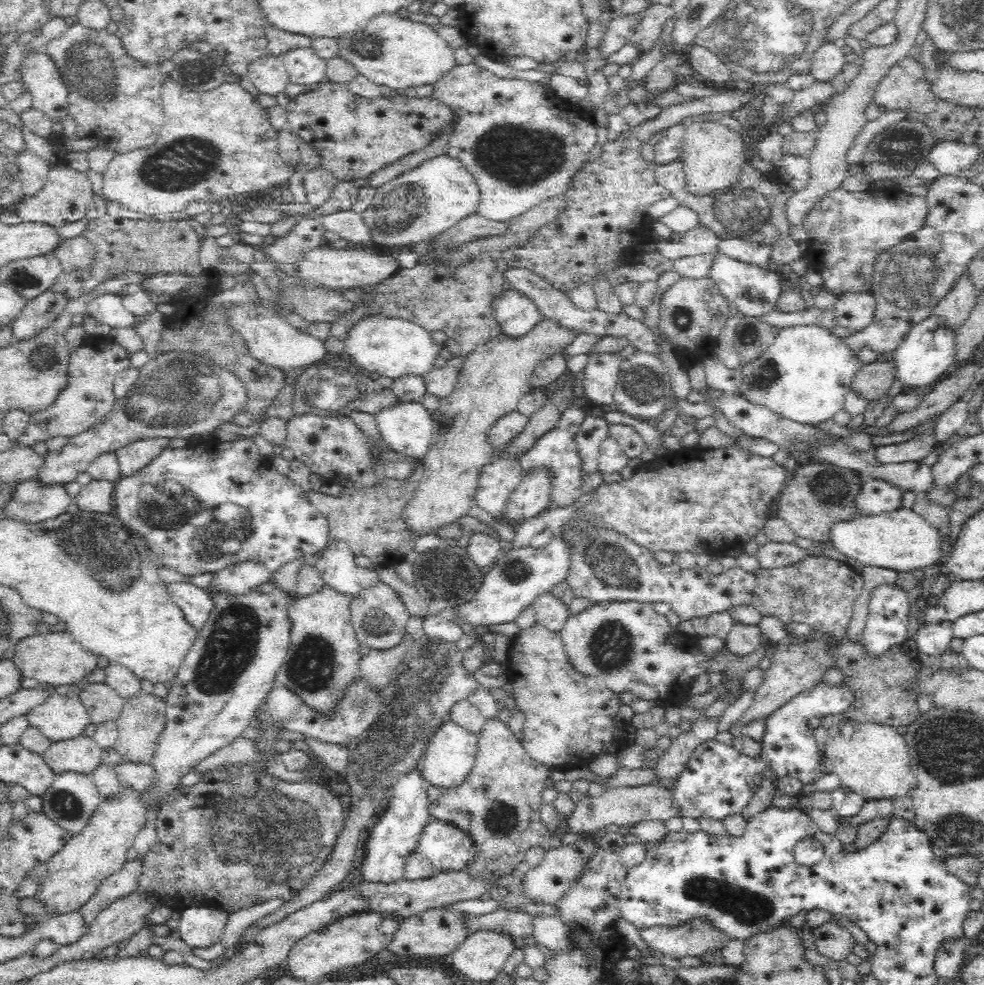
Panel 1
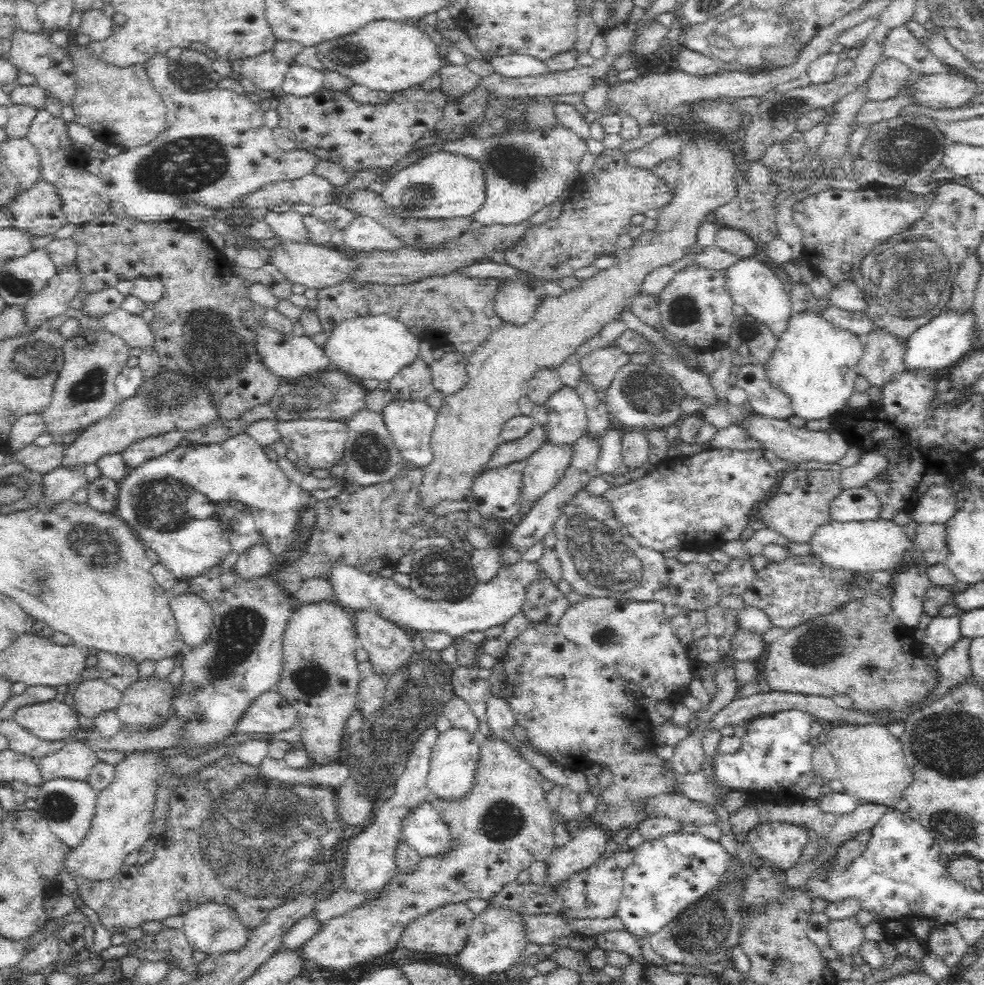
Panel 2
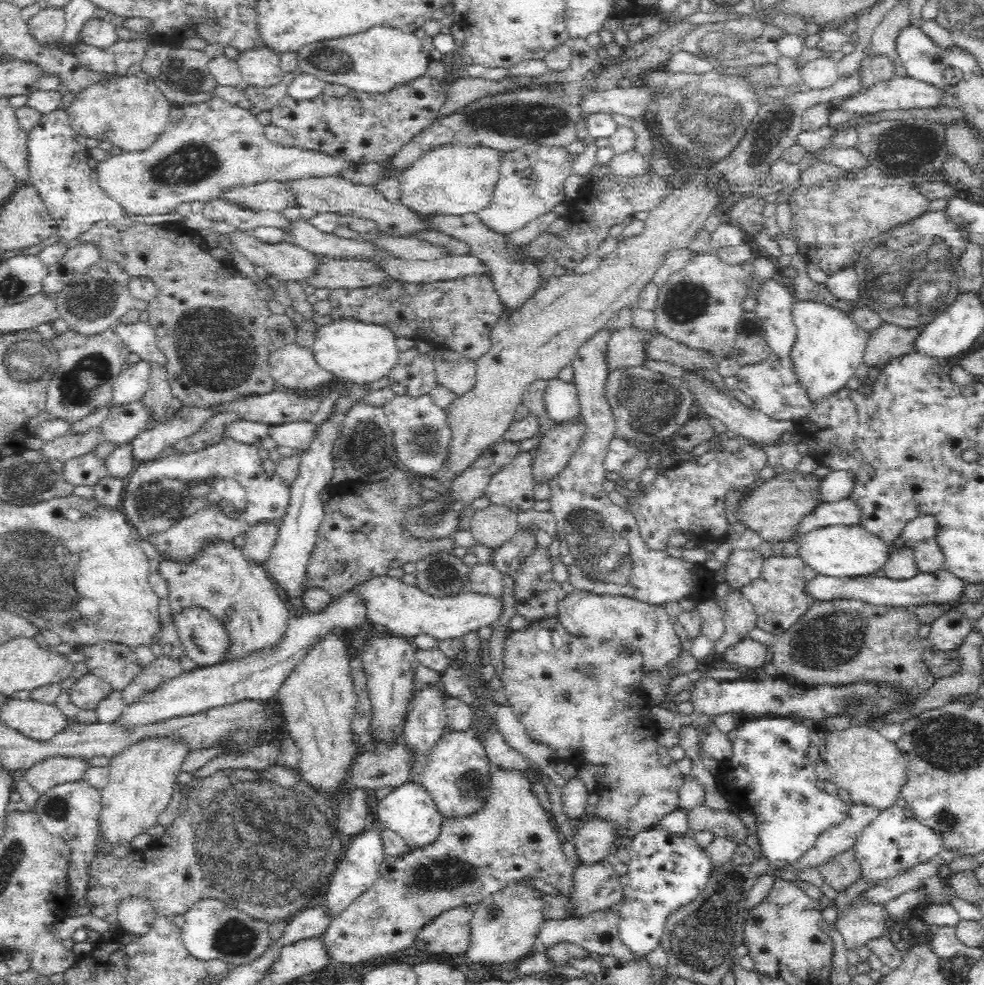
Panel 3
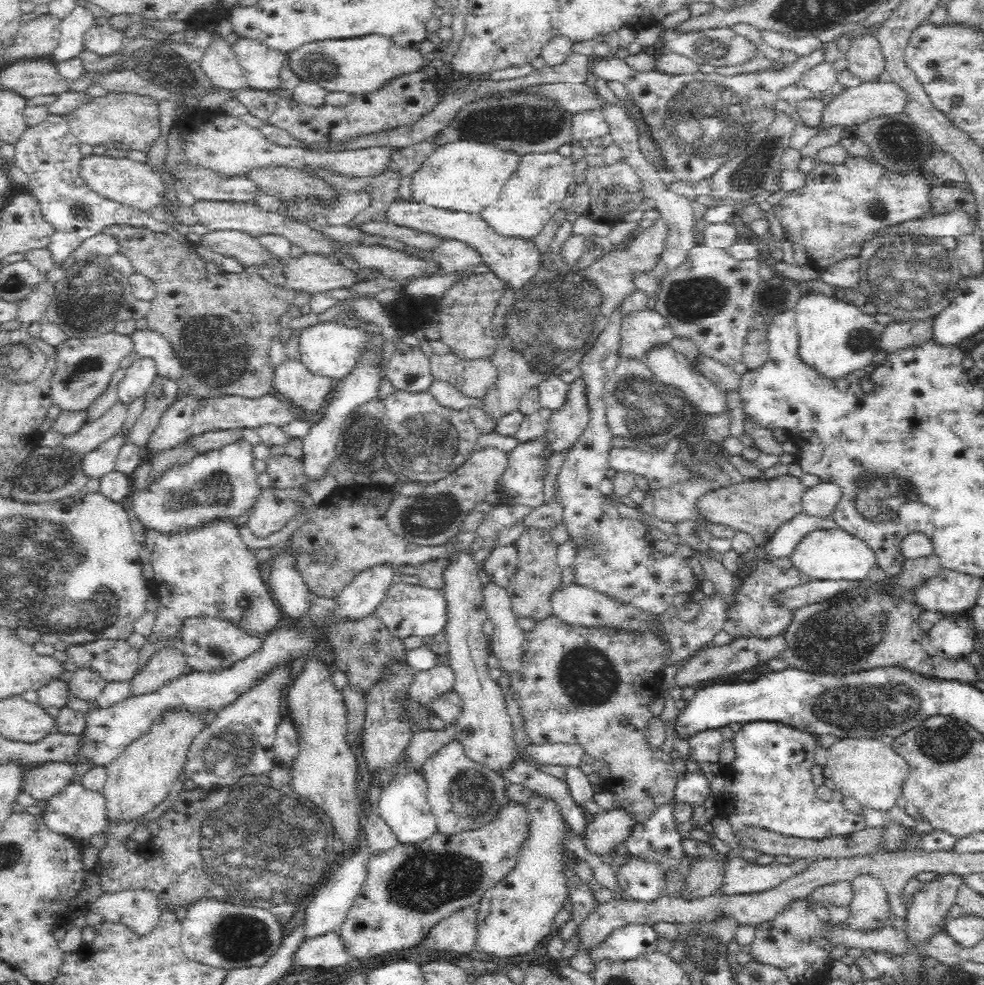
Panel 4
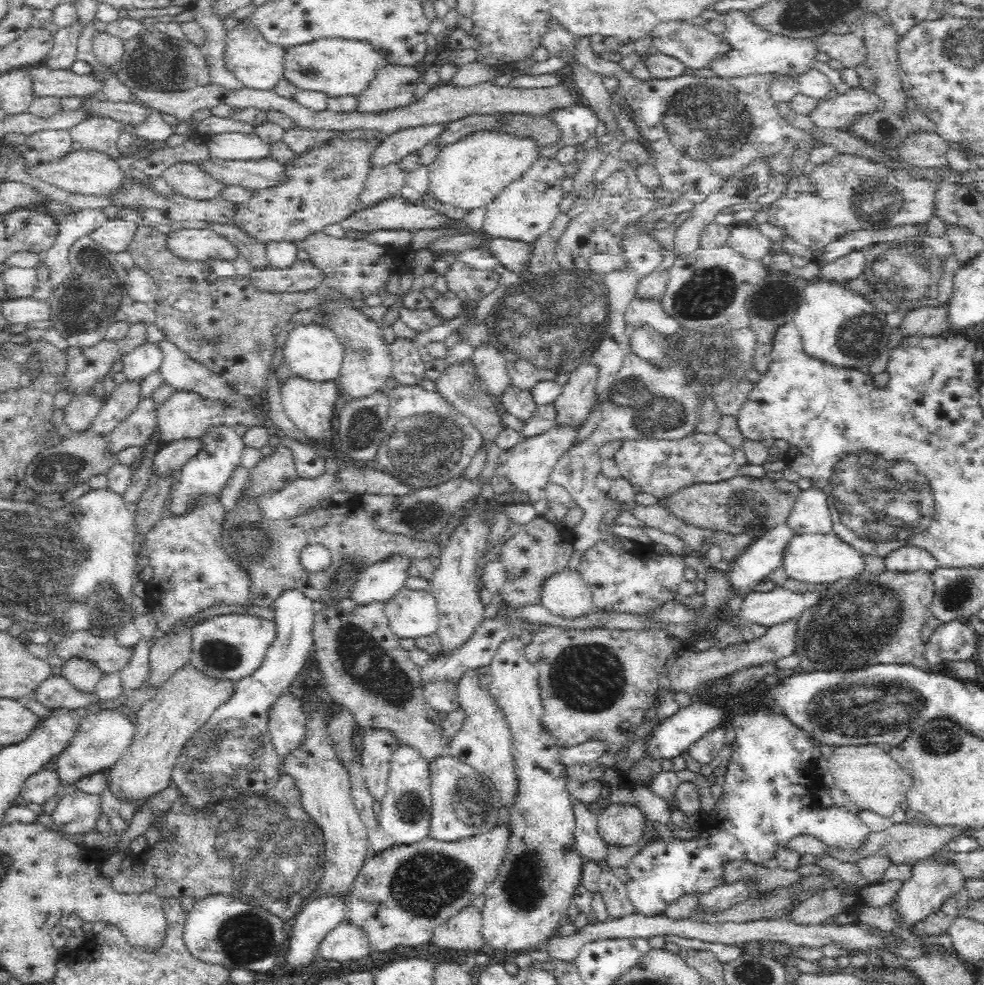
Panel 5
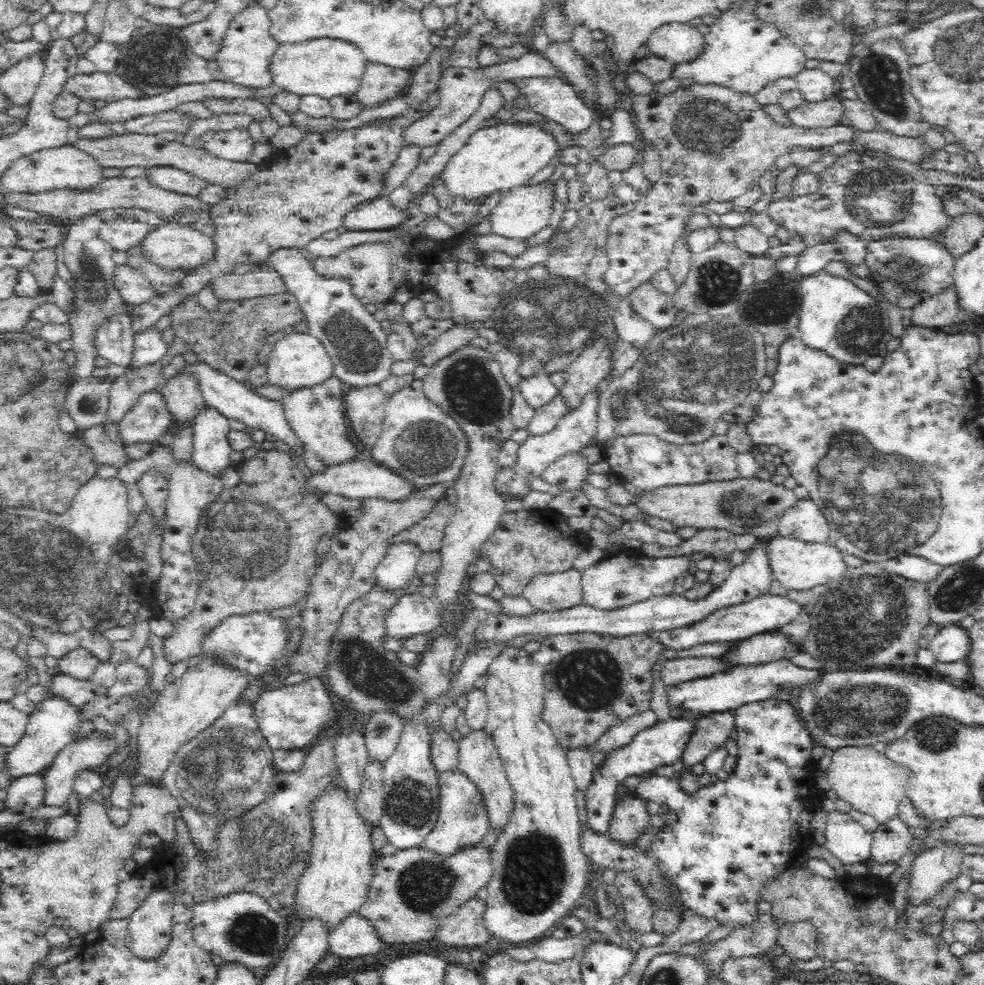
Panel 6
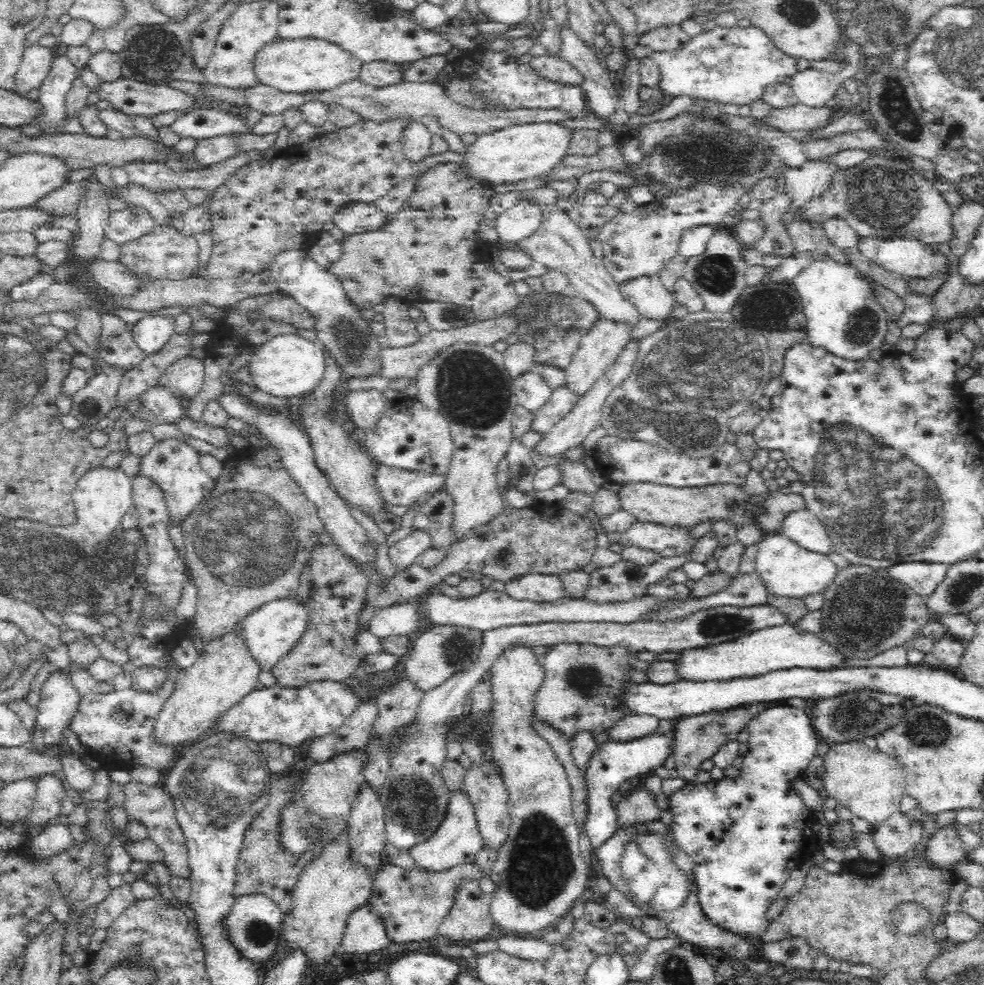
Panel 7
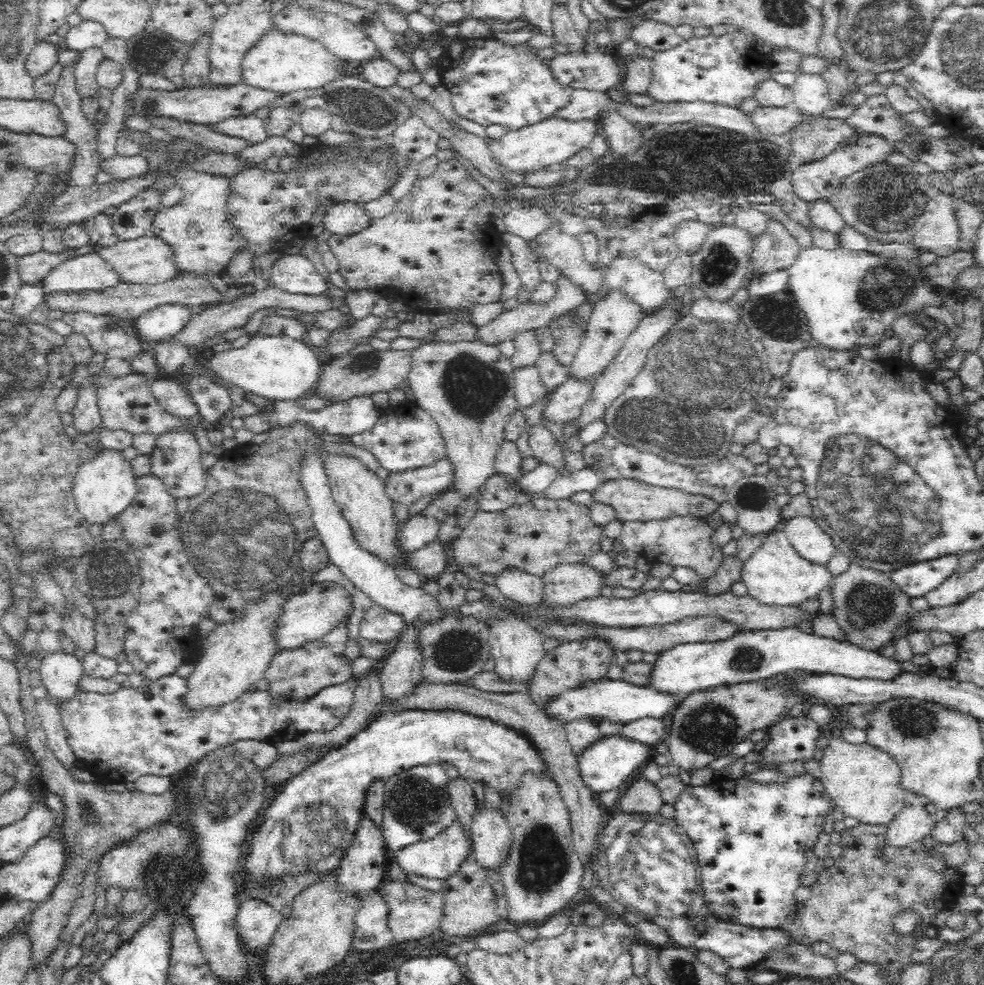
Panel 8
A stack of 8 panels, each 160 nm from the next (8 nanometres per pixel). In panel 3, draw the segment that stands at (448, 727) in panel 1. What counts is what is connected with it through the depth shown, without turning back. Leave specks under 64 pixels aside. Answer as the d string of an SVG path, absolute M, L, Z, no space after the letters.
M474 728L467 731L443 733L432 749L426 768L419 776L419 783L438 806L444 817L467 816L477 812L486 796L485 785L488 779L489 758Z

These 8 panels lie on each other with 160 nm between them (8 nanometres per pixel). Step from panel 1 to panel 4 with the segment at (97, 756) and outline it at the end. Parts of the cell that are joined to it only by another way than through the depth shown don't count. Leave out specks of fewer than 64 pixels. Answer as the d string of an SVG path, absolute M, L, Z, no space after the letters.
M47 762L27 768L21 787L37 801L48 801L67 784L74 781L75 763Z

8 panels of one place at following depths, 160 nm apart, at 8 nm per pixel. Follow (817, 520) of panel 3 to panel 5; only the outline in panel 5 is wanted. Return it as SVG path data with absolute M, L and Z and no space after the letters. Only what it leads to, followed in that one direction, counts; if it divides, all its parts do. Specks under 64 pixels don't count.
M786 522L755 536L753 543L734 560L727 573L731 592L744 590L752 582L758 582L783 566L785 548L797 534L799 532Z

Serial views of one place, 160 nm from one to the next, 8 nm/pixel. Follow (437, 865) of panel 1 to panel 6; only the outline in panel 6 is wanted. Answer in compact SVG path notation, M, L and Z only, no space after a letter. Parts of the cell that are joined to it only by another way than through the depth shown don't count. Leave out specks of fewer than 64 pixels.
M414 721L402 729L396 748L383 762L383 767L386 793L383 816L378 824L387 843L398 850L421 846L434 828L439 804L437 771L430 762L428 727L424 721Z

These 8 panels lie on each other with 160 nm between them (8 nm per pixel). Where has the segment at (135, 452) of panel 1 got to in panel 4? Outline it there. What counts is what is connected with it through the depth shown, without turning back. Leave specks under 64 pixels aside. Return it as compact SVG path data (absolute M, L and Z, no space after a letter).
M275 392L261 398L245 398L237 395L210 398L208 400L195 400L194 398L181 398L174 402L161 416L159 426L156 426L148 438L148 442L140 449L148 452L160 452L190 440L193 436L212 430L228 428L253 428L255 430L266 425L286 426L293 420L306 416L304 410L296 408L292 401Z

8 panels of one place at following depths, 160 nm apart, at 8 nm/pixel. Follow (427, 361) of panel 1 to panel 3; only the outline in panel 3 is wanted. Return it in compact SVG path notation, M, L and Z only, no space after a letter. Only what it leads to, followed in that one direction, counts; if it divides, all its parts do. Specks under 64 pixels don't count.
M340 320L326 324L315 330L314 344L311 350L322 369L332 373L336 382L354 386L369 386L371 383L387 377L400 360L398 335L386 324L366 323L365 321Z

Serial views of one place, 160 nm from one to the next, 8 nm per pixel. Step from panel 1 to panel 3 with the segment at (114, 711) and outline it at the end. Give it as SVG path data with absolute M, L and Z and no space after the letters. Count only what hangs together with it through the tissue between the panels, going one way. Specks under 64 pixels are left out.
M88 673L80 677L68 690L71 702L80 710L95 710L98 703L110 696L113 688L101 678Z

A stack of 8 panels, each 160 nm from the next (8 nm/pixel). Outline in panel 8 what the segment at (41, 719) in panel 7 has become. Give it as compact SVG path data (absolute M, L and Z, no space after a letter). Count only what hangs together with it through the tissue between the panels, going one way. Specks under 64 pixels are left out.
M63 652L47 656L39 667L41 681L46 686L47 700L56 707L80 694L79 680L83 665L72 654Z

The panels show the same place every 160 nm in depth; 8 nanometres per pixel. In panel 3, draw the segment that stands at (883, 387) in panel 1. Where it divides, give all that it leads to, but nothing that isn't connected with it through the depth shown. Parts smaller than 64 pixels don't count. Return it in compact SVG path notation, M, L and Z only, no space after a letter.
M884 323L870 334L862 358L862 363L868 366L873 374L884 370L894 359L900 359L913 353L914 341L920 329L904 329Z

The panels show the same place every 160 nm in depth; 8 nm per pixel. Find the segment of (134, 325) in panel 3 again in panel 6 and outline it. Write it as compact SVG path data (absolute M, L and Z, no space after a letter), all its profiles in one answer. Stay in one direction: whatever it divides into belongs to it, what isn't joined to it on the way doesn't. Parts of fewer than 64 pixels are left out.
M196 362L196 364L186 364L178 370L177 375L192 375L193 382L196 382L200 393L203 395L204 401L209 408L212 408L227 419L234 418L243 422L248 429L261 429L266 433L275 435L279 440L293 447L293 450L299 454L297 450L299 438L290 428L290 425L284 419L283 407L278 400L268 400L264 396L258 396L253 388L244 386L237 380L224 375L219 371L213 370L208 364Z

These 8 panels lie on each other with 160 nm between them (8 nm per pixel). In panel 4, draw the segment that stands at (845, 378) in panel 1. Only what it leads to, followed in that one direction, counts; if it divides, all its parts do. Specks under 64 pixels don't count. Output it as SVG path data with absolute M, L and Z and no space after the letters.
M804 293L795 305L794 313L799 333L798 355L802 363L808 369L814 370L820 379L837 383L843 376L854 374L857 370L872 364L872 359L879 350L878 342L885 326L877 324L871 316L860 312L854 305L838 302L830 296L816 293Z

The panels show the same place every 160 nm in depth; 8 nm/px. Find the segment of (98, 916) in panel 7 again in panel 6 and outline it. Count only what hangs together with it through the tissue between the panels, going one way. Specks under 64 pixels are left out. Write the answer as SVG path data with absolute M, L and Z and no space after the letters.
M322 732L321 735L306 747L305 767L299 773L278 773L274 777L272 795L250 811L237 813L236 817L223 821L215 829L213 844L208 849L202 849L200 843L194 841L177 804L175 838L170 843L162 843L150 862L138 866L138 872L118 883L113 906L115 913L104 924L128 918L138 904L159 890L168 891L176 900L188 892L196 903L216 896L248 892L266 900L282 918L295 913L298 886L310 868L312 856L313 833L308 804L319 796L318 792L341 781L335 753L335 744L341 733Z

